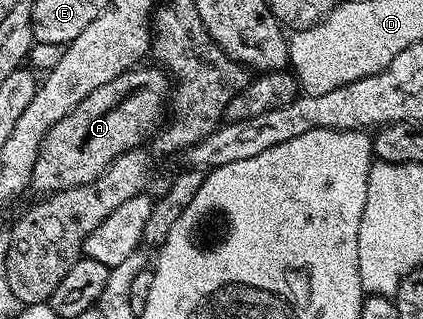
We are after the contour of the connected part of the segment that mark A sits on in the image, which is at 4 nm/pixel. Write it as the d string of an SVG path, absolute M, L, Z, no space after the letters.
M136 67L117 75L105 87L97 87L61 123L53 123L41 143L41 149L37 151L37 161L33 163L30 188L36 189L39 195L60 193L66 189L72 189L75 185L88 185L97 180L104 171L113 163L115 157L128 153L131 149L140 148L147 136L154 134L164 124L169 113L169 98L173 93L173 81L162 68L143 69Z

